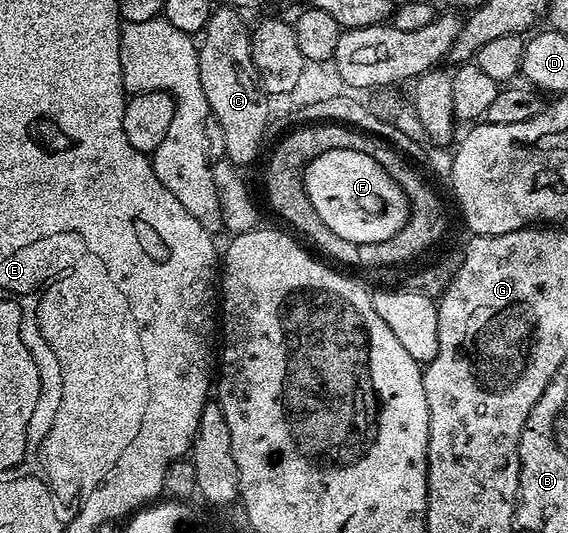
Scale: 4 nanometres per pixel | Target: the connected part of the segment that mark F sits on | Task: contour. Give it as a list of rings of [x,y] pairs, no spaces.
[[[326,151],[305,166],[303,179],[306,195],[322,223],[356,246],[382,243],[402,231],[407,222],[408,201],[402,187],[362,151]]]

